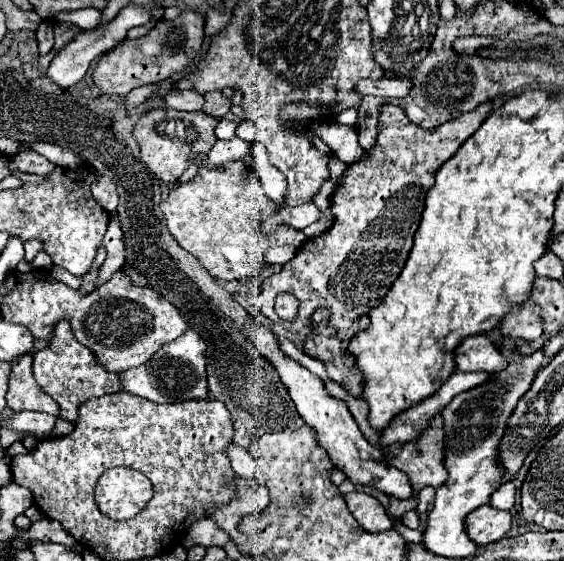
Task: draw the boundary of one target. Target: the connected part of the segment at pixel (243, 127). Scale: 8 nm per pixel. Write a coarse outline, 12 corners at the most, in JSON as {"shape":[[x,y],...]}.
{"shape":[[244,120],[236,128],[236,136],[252,143],[257,128]]}

